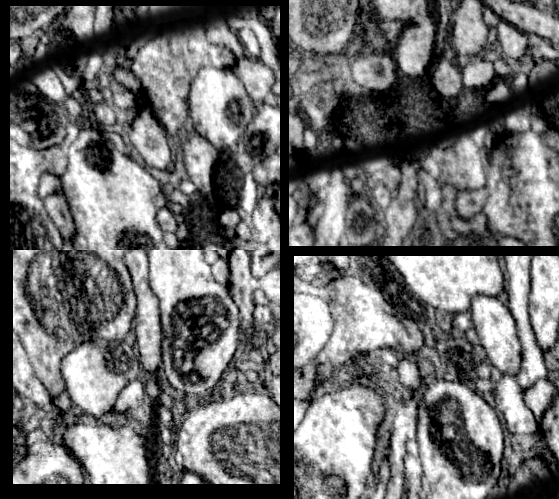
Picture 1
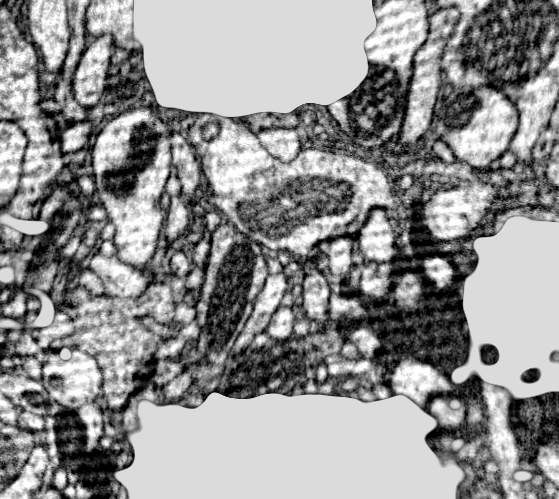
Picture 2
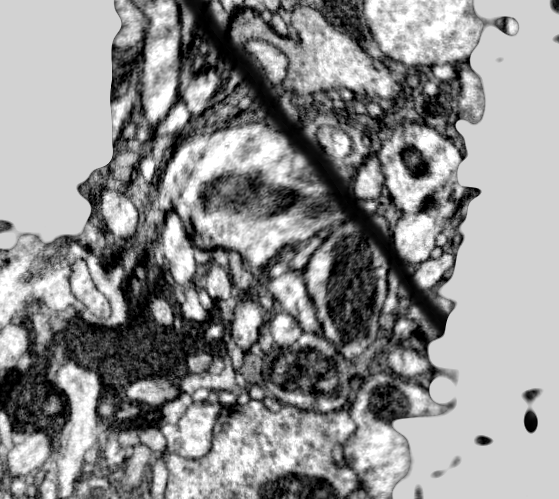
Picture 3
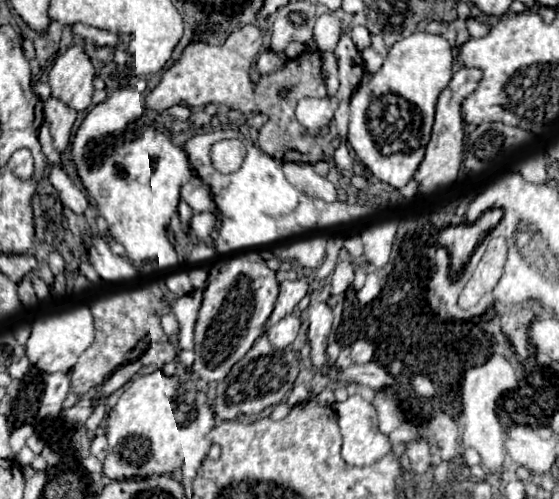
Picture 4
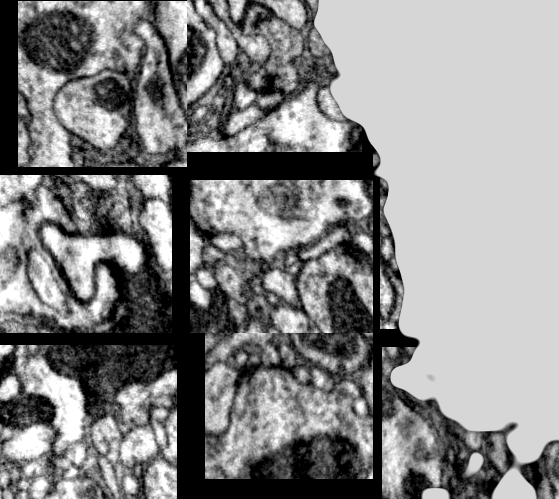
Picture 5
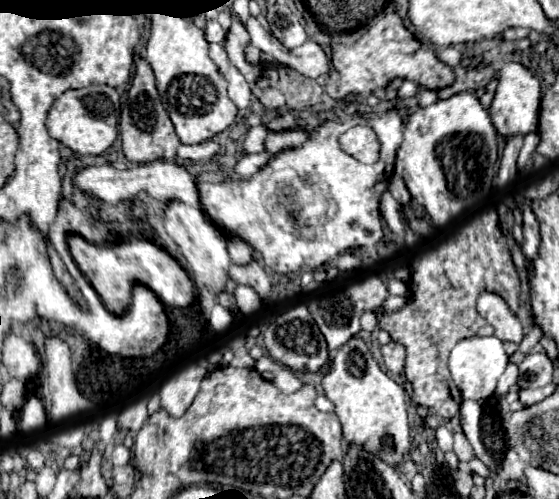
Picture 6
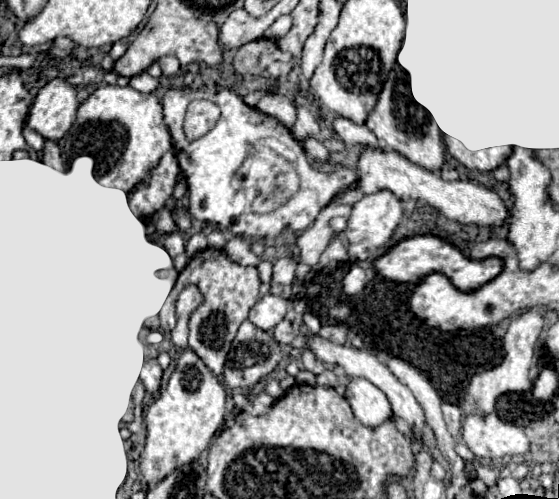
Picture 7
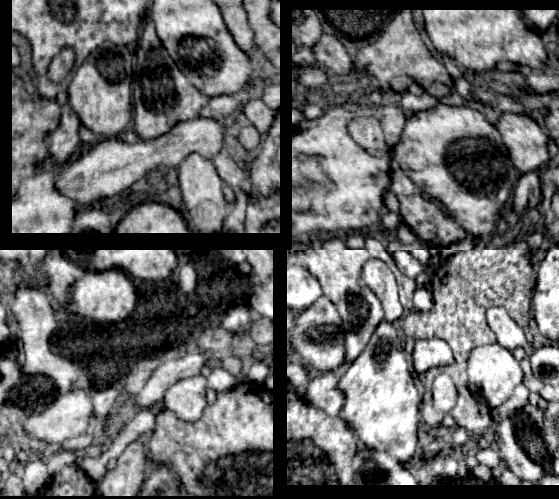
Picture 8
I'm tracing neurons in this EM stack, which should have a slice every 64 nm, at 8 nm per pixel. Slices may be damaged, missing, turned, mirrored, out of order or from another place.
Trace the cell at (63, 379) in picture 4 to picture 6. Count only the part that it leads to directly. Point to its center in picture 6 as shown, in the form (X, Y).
(471, 416)

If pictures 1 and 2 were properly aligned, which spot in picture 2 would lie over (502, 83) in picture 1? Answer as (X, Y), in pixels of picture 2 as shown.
(354, 295)

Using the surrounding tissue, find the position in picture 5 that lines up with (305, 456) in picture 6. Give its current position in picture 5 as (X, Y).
(350, 463)

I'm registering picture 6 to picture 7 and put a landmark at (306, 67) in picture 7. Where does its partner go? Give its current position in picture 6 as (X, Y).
(244, 96)

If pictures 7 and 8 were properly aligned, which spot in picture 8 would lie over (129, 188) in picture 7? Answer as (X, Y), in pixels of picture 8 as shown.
(444, 207)

